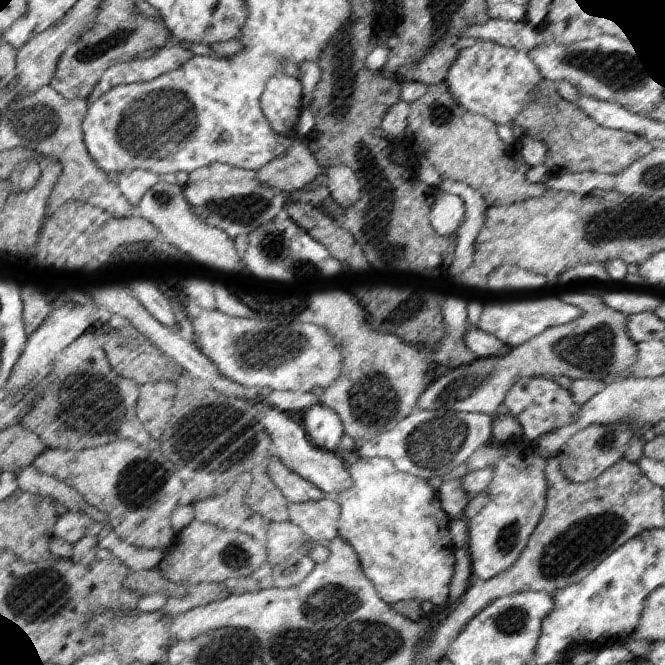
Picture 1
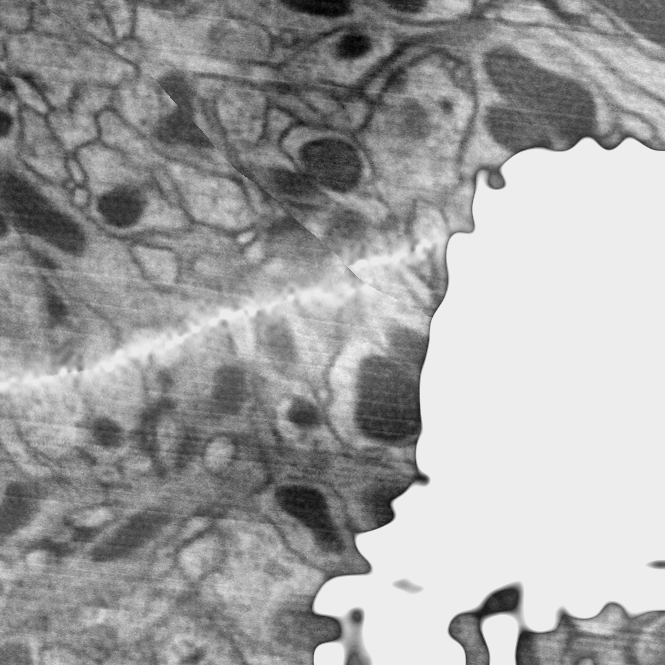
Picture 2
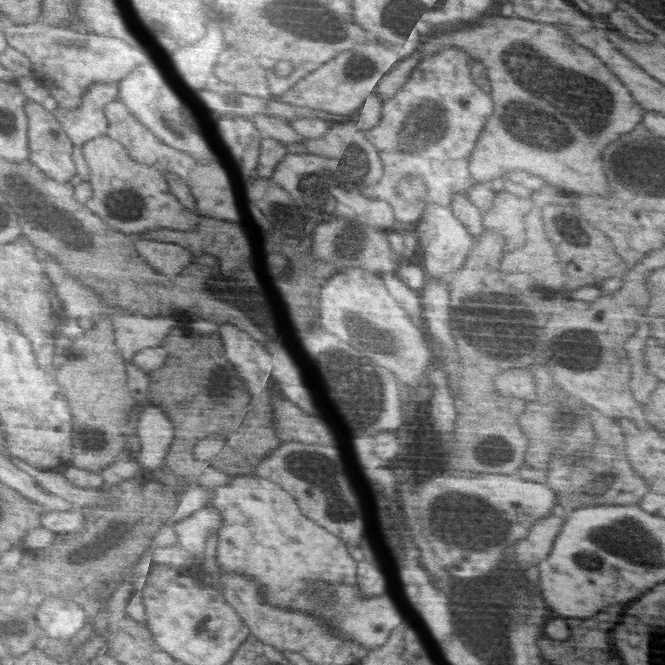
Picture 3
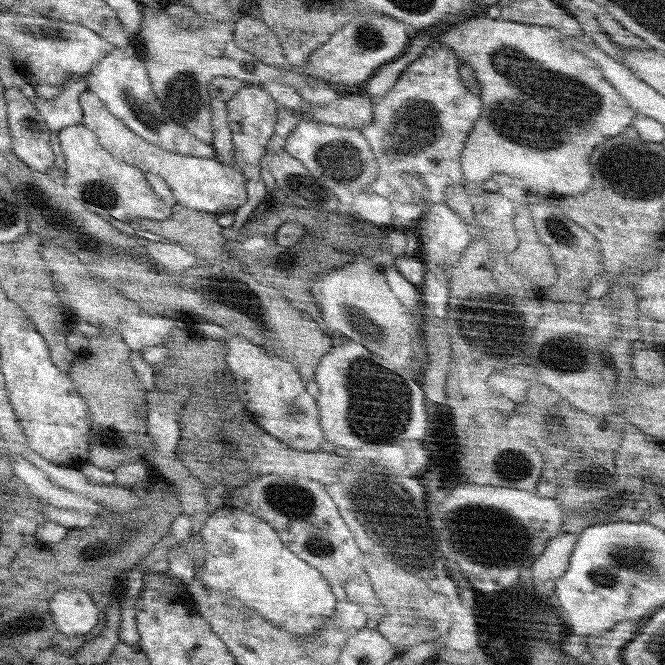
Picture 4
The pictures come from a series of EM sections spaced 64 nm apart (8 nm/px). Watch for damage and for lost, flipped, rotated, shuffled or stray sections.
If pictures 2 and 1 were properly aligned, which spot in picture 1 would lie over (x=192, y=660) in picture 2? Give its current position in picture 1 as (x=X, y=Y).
(x=212, y=9)

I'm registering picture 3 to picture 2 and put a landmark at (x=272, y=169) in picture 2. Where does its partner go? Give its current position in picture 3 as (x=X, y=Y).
(x=266, y=200)

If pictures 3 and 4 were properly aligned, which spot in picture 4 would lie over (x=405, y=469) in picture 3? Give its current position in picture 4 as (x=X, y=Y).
(x=431, y=480)

